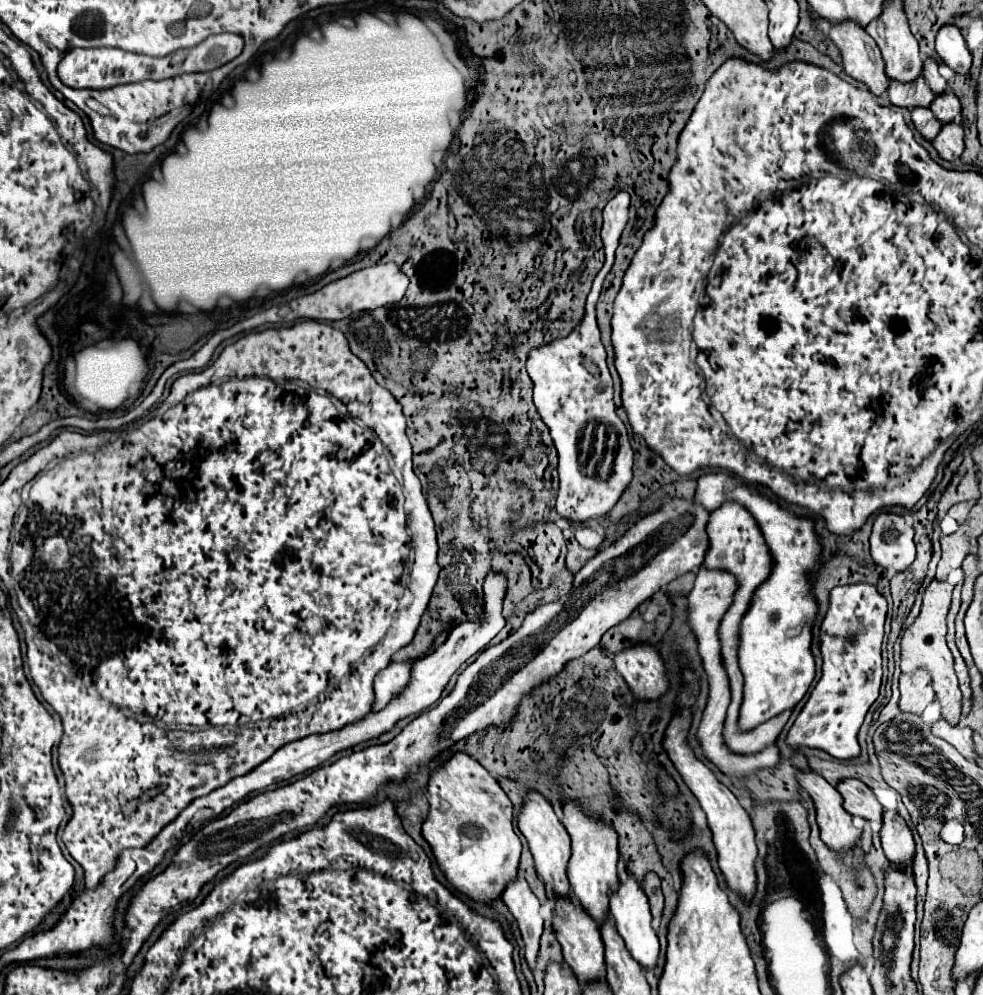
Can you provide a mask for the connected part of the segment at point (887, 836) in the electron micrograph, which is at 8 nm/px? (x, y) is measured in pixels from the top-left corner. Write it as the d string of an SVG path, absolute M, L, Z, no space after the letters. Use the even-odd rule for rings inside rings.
M885 810L885 816L883 816L881 844L883 844L883 852L889 862L893 862L901 868L913 864L915 844L913 844L911 830L909 830L907 822L891 810Z

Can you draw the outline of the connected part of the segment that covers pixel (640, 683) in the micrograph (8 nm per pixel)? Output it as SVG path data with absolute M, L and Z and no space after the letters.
M643 644L615 654L617 672L627 680L633 694L643 700L655 700L667 692L663 660L655 646Z

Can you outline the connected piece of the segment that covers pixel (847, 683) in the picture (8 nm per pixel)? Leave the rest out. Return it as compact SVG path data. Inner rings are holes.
M857 582L831 590L831 608L821 622L823 676L787 734L791 748L819 748L837 760L853 760L859 756L857 732L869 706L879 696L881 686L881 640L885 616L887 600L879 594L875 584Z

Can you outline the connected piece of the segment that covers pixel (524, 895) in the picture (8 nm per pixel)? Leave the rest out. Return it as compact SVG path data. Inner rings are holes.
M517 876L513 882L507 882L501 900L507 904L511 914L517 918L523 942L525 958L531 968L535 968L535 958L539 950L539 938L543 934L543 918L539 914L539 900L531 892L525 878Z

